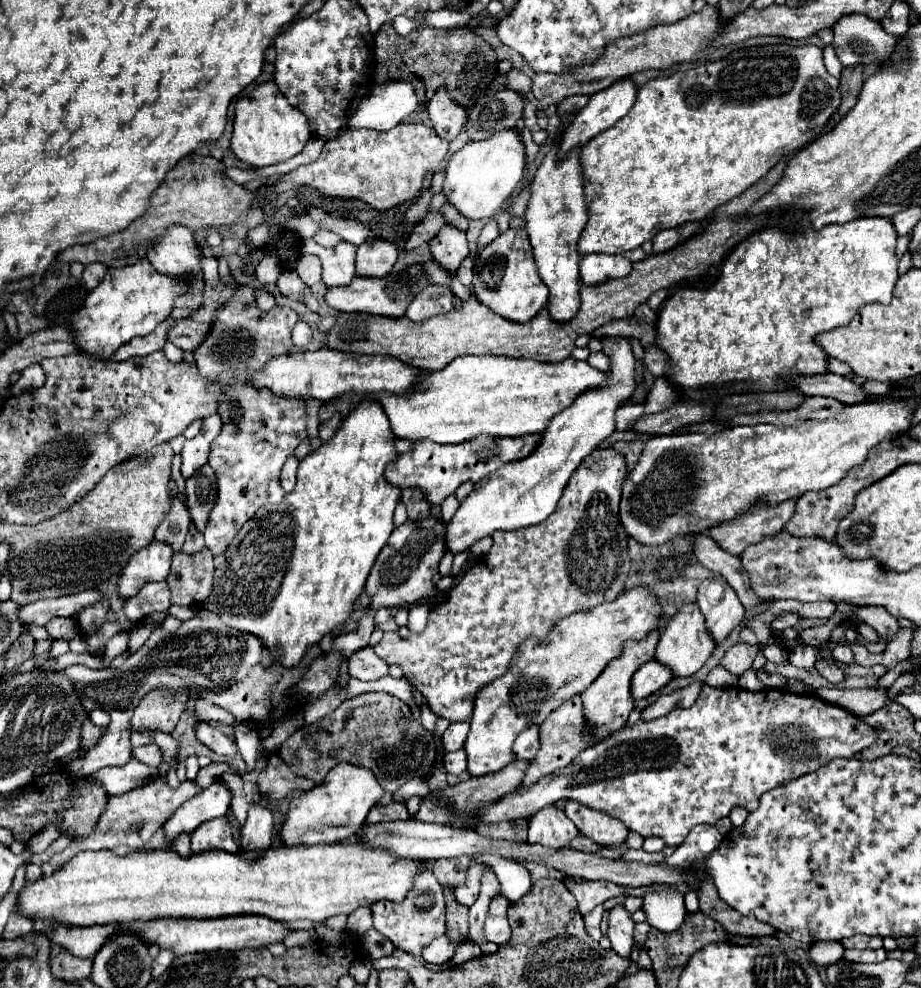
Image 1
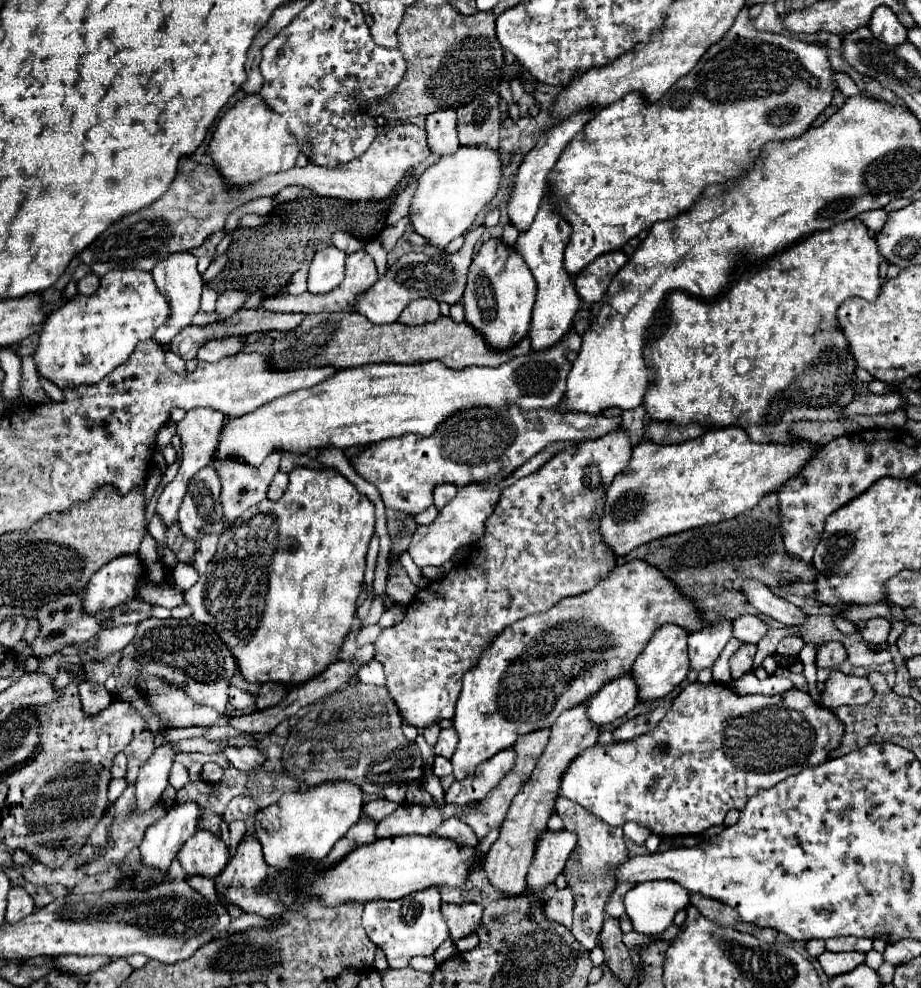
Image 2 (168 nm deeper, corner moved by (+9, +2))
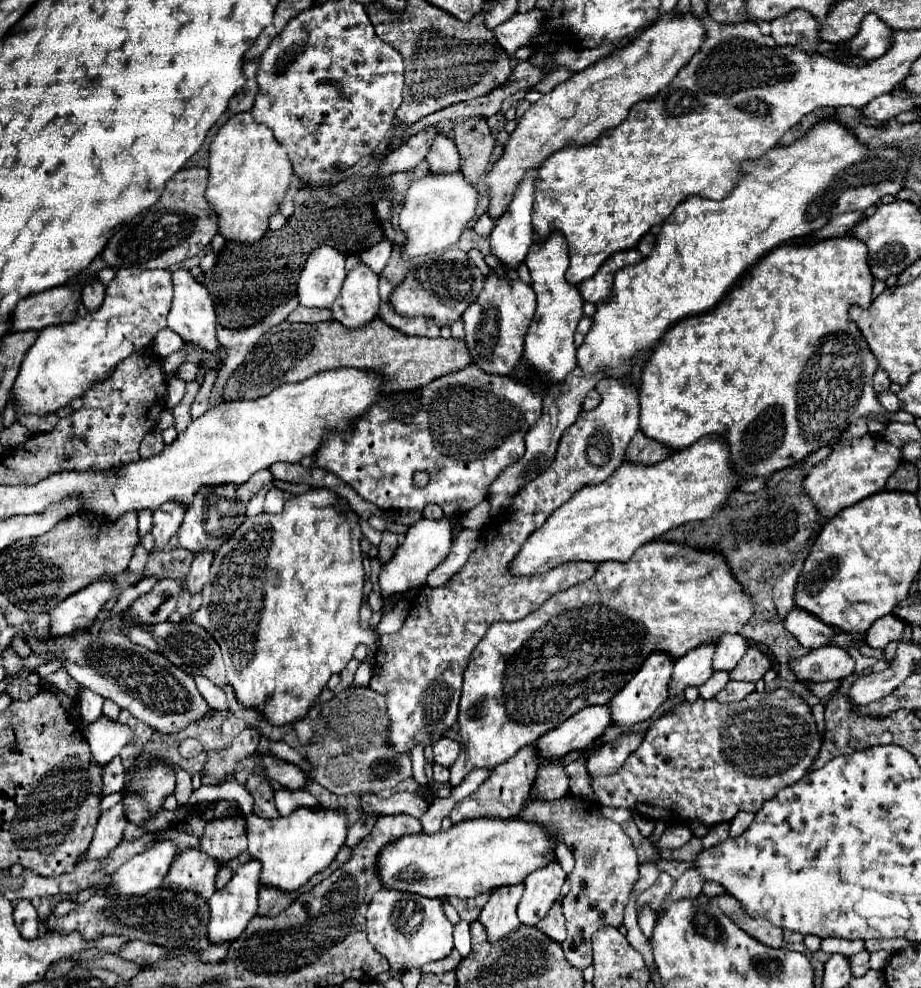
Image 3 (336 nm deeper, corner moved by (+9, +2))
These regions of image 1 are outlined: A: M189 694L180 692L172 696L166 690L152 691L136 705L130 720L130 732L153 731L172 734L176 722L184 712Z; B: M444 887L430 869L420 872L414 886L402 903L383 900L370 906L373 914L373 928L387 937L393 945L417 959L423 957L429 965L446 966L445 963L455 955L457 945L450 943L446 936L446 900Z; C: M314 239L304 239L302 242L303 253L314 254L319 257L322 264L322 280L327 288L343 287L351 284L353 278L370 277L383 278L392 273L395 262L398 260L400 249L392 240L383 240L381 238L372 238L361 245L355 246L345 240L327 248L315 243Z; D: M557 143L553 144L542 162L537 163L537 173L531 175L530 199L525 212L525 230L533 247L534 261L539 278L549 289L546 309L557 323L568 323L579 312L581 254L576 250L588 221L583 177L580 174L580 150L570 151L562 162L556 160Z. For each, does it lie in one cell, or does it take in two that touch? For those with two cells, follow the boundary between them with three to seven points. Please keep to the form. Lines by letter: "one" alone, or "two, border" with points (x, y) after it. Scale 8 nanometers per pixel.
A: one
B: two, border (445, 936), (436, 937), (421, 951), (422, 955)
C: two, border (357, 246), (354, 259), (354, 273), (356, 275)
D: one

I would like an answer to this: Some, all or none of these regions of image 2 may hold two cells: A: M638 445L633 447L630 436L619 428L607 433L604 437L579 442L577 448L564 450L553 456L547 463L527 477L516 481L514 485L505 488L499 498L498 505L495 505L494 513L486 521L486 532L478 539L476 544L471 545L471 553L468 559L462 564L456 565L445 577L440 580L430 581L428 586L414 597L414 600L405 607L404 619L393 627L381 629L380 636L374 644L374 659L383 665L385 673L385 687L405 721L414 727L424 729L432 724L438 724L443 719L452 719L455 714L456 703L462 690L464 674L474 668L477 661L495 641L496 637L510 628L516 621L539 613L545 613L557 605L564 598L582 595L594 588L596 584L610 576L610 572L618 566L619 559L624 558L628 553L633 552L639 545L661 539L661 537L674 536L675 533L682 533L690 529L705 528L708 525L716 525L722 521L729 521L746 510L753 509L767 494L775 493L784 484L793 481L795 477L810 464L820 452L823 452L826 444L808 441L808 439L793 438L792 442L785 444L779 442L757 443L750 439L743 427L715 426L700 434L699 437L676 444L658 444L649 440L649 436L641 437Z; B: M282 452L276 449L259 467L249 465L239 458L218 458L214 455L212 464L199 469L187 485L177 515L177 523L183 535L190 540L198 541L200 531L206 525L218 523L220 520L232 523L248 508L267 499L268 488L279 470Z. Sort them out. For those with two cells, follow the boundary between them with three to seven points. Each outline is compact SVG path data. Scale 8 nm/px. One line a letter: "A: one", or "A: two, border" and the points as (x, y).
A: two, border (633, 447), (627, 464), (606, 489), (599, 523), (602, 540), (618, 559)
B: two, border (212, 464), (220, 486), (221, 519)

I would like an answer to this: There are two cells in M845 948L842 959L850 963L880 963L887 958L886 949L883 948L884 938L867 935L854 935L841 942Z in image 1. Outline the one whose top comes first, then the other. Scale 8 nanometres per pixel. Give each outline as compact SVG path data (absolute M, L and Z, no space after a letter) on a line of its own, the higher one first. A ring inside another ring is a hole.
M860 934L854 935L854 937L845 938L840 943L841 945L843 945L845 950L882 949L884 944L884 938Z
M848 949L844 951L842 959L850 963L880 963L887 958L886 949Z

